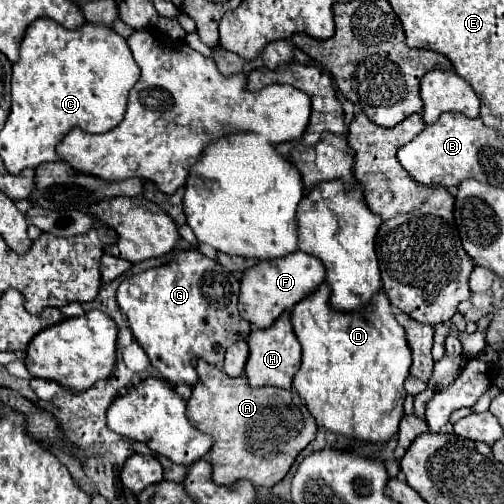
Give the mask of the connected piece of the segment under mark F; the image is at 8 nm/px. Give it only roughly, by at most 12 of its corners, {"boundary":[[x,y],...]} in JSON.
{"boundary":[[301,250],[241,278],[239,314],[269,328],[325,282]]}

